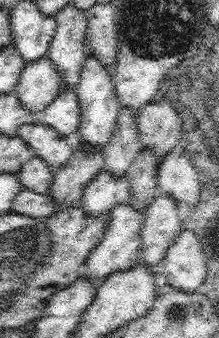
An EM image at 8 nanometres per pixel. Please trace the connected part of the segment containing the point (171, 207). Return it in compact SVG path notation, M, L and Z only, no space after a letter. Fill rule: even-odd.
M169 193L157 196L151 206L144 210L143 228L141 228L142 263L149 268L156 269L165 258L168 248L175 244L182 229L182 221L177 216L177 201Z

